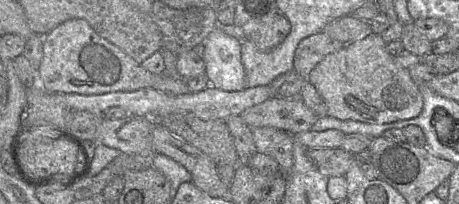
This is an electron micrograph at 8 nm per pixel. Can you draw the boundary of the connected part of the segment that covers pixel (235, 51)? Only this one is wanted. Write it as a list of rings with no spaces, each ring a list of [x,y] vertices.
[[[216,26],[204,44],[203,59],[210,85],[223,91],[246,88],[240,41]]]

